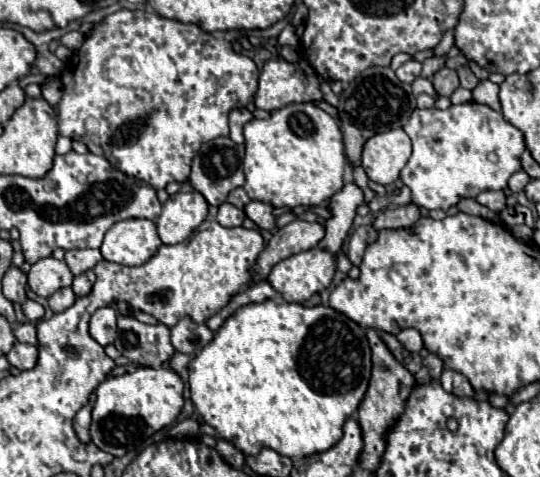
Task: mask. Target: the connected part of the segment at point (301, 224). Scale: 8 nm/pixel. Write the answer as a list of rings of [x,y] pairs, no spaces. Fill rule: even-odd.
[[[295,219],[295,221],[287,223],[285,227],[275,231],[271,241],[267,243],[263,253],[259,255],[259,259],[253,267],[253,275],[257,279],[265,279],[275,263],[287,259],[293,253],[317,247],[317,243],[323,237],[325,237],[325,225],[323,223],[317,223],[317,221],[309,223],[303,219]]]

